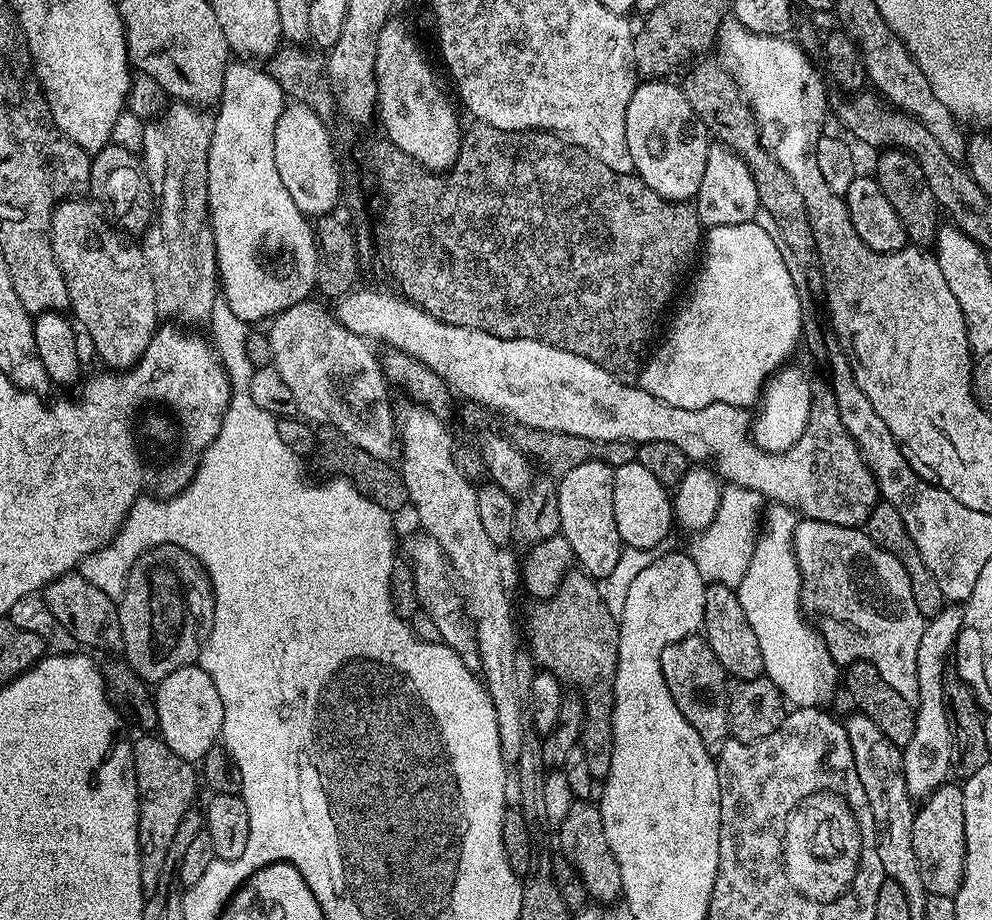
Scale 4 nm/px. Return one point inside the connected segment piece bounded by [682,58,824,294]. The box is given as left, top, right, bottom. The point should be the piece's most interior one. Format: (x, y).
(713, 95)

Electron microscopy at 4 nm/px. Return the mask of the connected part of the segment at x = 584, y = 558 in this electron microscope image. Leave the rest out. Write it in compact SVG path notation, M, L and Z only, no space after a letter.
M591 460L582 462L582 466L574 466L574 470L559 477L556 497L560 515L559 535L564 536L566 542L570 542L573 561L578 565L579 571L585 572L597 582L604 581L606 574L613 572L622 547L618 534L618 522L614 522L614 469L612 465L601 460Z

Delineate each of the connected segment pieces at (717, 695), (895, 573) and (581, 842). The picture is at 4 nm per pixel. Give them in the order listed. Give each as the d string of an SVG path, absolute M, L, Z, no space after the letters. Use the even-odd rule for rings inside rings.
M703 635L687 636L678 642L670 642L666 650L662 650L662 678L666 678L666 687L670 690L670 698L682 710L682 718L698 730L698 738L710 750L719 749L729 739L728 730L728 690L730 677L724 671L722 662L714 658L714 650L710 650Z
M807 518L797 519L793 553L801 572L801 610L823 636L836 663L847 666L855 660L870 662L886 683L915 706L918 641L926 618L914 602L914 590L910 590L902 562L879 548L867 531Z
M573 799L572 805L570 806L570 814L566 814L566 818L558 826L558 832L560 832L560 844L558 840L558 848L564 851L564 856L568 859L568 864L570 867L576 871L576 876L580 879L580 884L585 888L586 891L592 895L591 899L598 904L615 904L621 899L624 887L622 886L622 870L618 870L618 858L614 858L614 854L610 850L610 842L606 842L606 830L602 830L602 814L600 813L599 807L591 799L577 800Z

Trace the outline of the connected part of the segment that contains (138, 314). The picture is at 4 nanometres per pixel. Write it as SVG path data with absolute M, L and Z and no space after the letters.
M69 198L60 201L52 211L50 222L50 242L54 258L62 270L62 278L66 282L68 308L75 323L93 338L99 363L104 363L101 365L112 370L133 368L142 358L146 346L150 344L150 338L158 327L154 278L150 278L150 270L146 270L143 247L139 243L131 244L128 241L131 239L109 223L95 203L85 200Z

